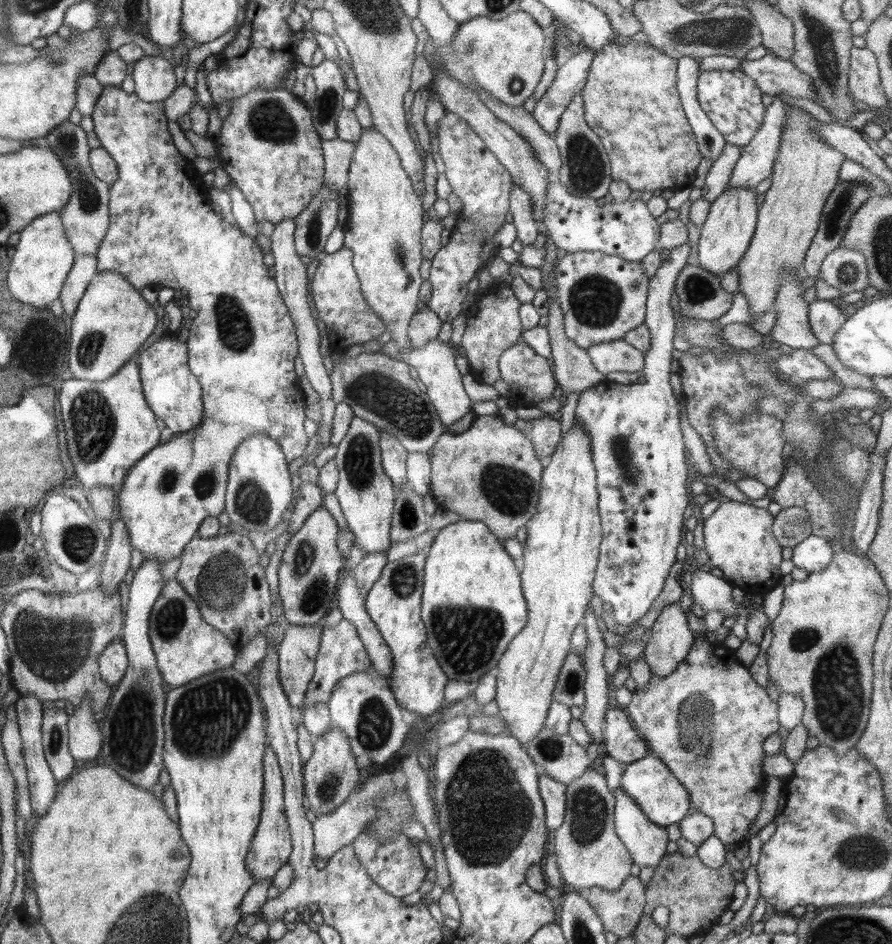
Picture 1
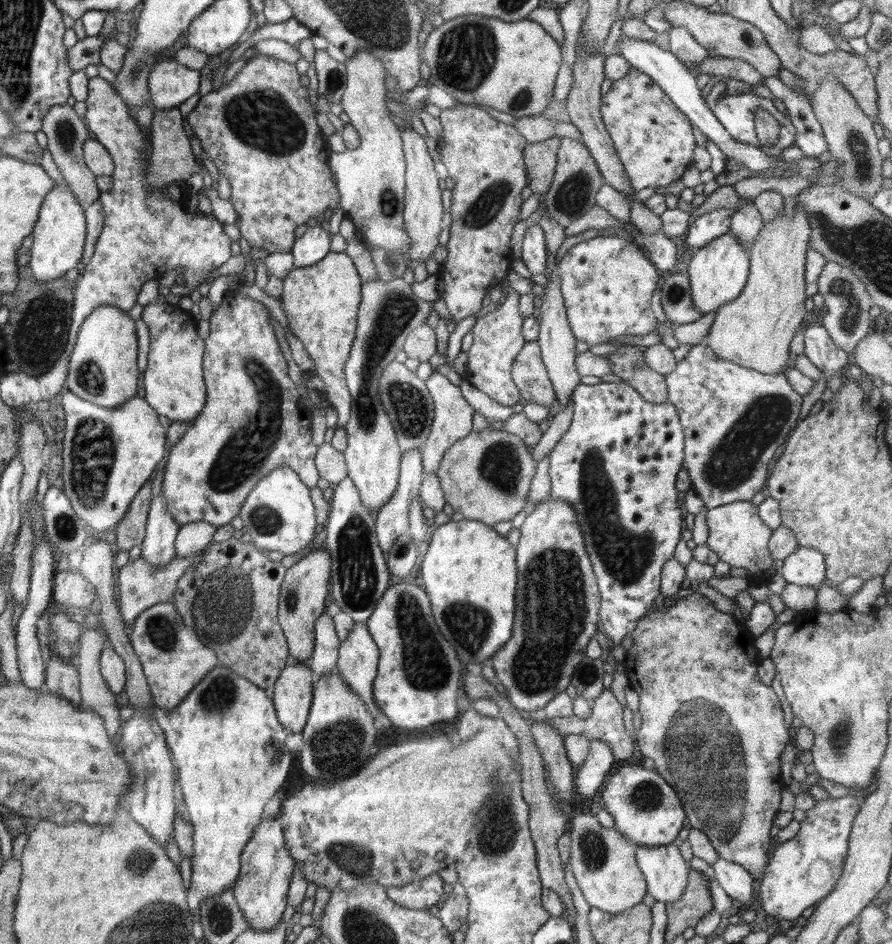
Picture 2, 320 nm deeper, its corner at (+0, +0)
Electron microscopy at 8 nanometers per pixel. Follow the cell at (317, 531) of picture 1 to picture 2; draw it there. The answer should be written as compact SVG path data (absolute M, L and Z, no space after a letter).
M325 549L312 550L285 572L278 597L278 614L279 625L286 638L292 661L306 664L312 655L315 622L327 608L330 573L331 558Z

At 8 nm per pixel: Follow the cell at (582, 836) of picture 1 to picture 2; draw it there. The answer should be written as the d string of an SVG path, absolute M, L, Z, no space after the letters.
M595 809L586 814L580 813L568 821L571 836L569 865L591 908L596 907L610 914L624 913L628 908L642 903L647 893L647 882L635 857L635 844L615 828L602 827L596 818Z

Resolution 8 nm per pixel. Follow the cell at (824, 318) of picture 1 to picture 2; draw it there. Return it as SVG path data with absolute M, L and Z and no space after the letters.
M810 325L804 334L803 352L827 376L840 375L841 368L851 365L852 356L833 343L822 325Z

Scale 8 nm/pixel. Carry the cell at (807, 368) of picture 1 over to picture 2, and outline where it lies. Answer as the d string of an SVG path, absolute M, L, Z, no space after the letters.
M704 344L692 346L686 357L678 361L676 368L665 377L668 401L676 407L684 432L683 468L688 472L690 488L696 491L708 509L729 502L752 500L752 496L766 484L770 460L774 458L776 450L785 444L800 421L798 415L803 396L790 386L784 370L778 374L764 374L738 366L718 358Z

